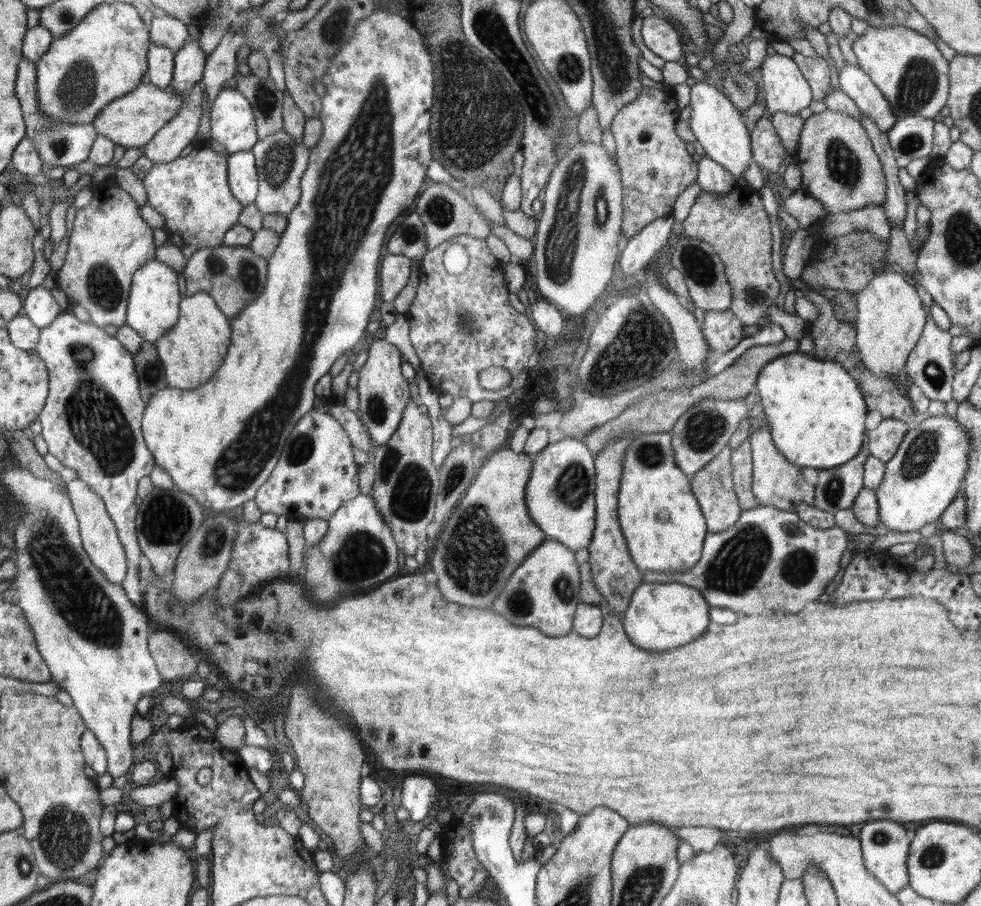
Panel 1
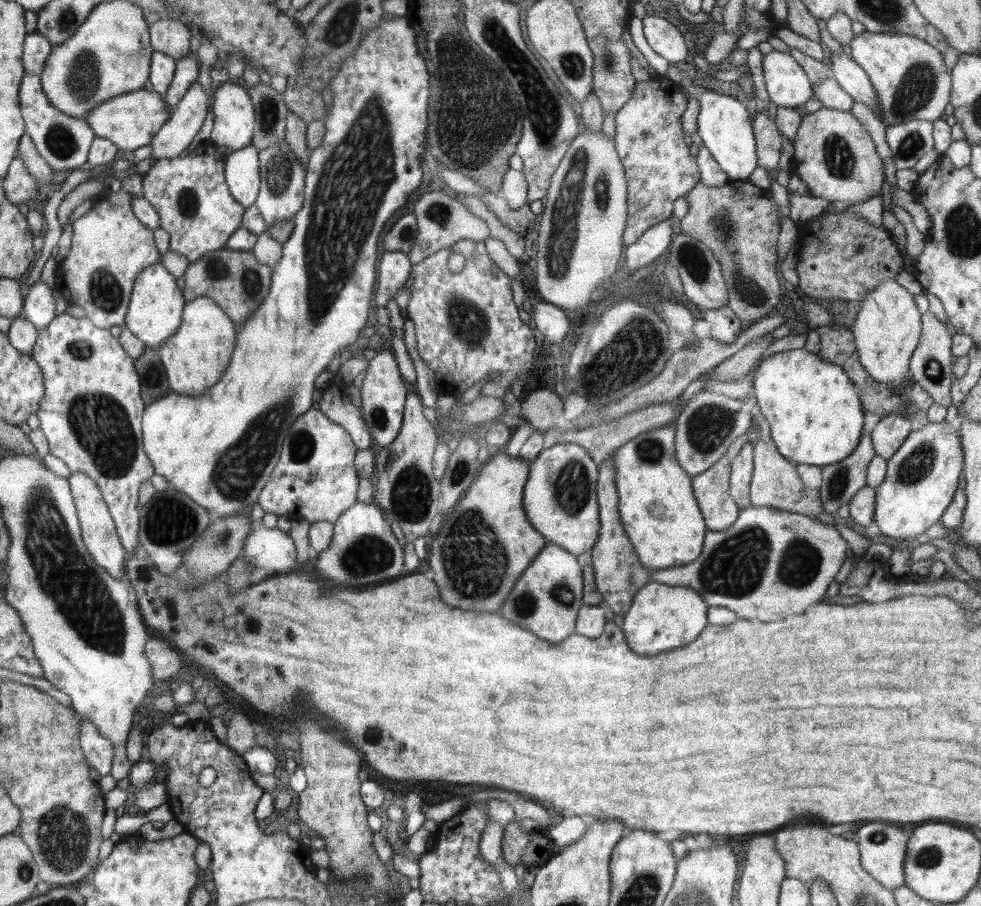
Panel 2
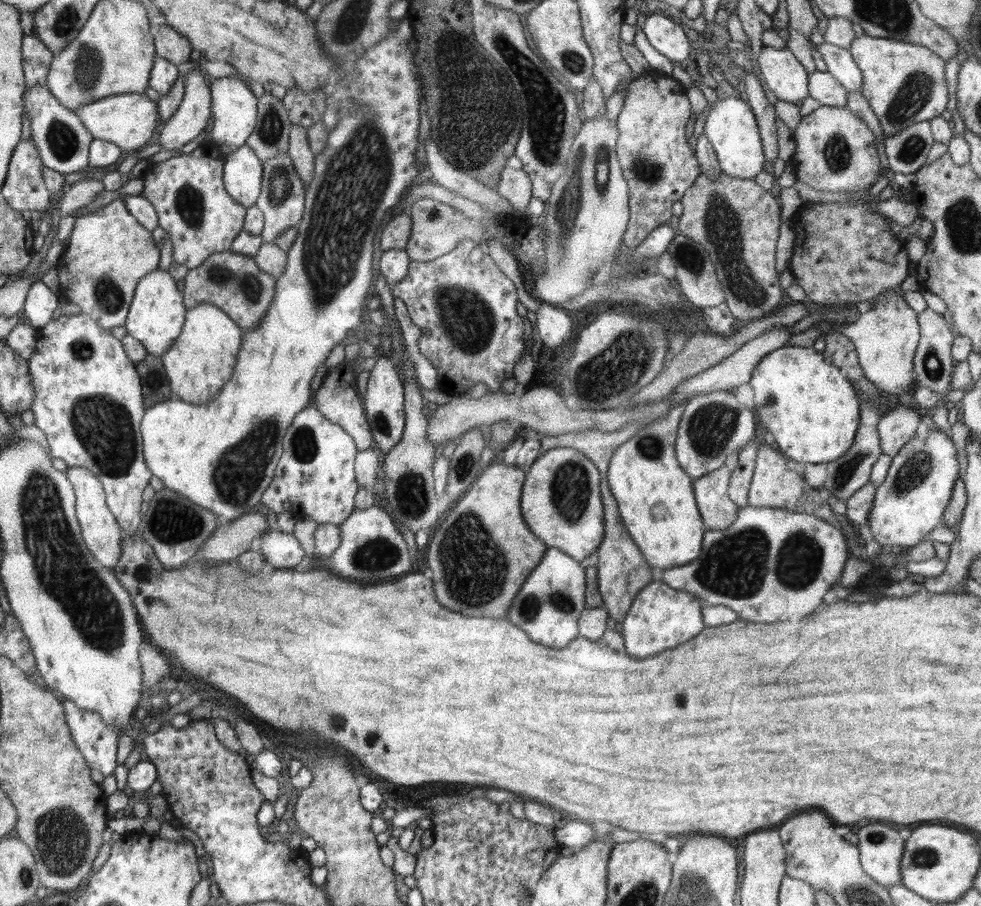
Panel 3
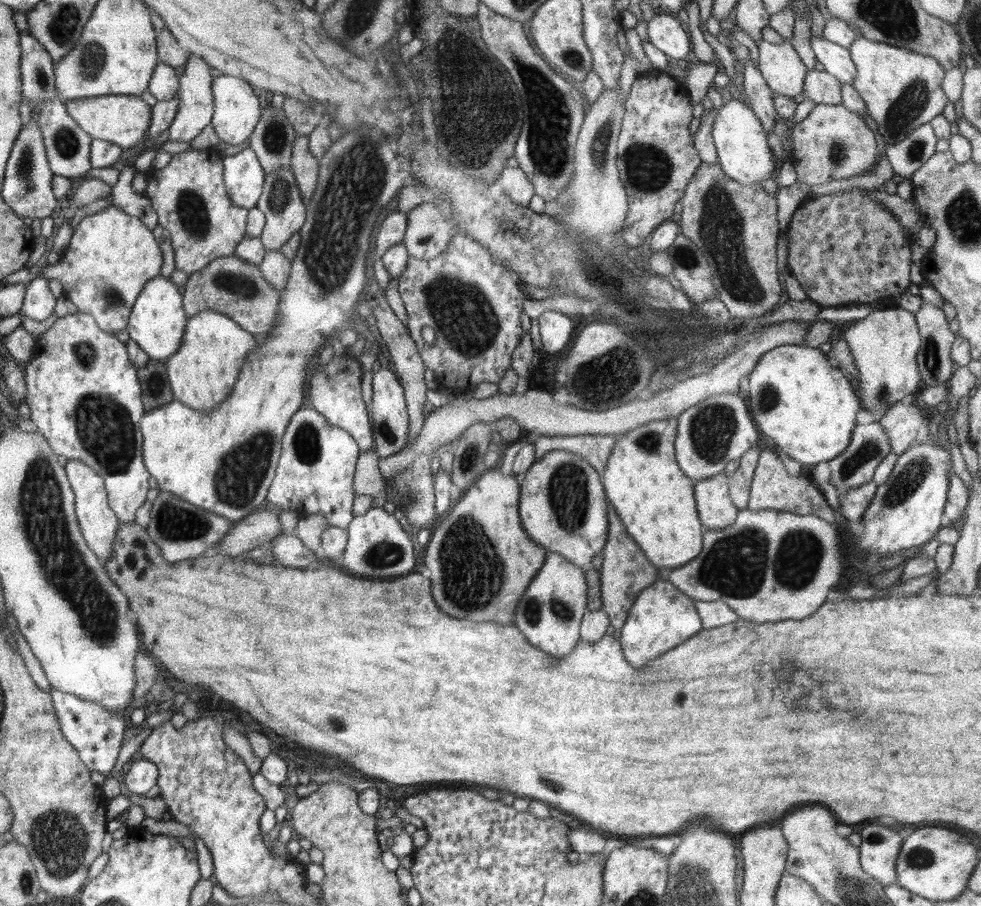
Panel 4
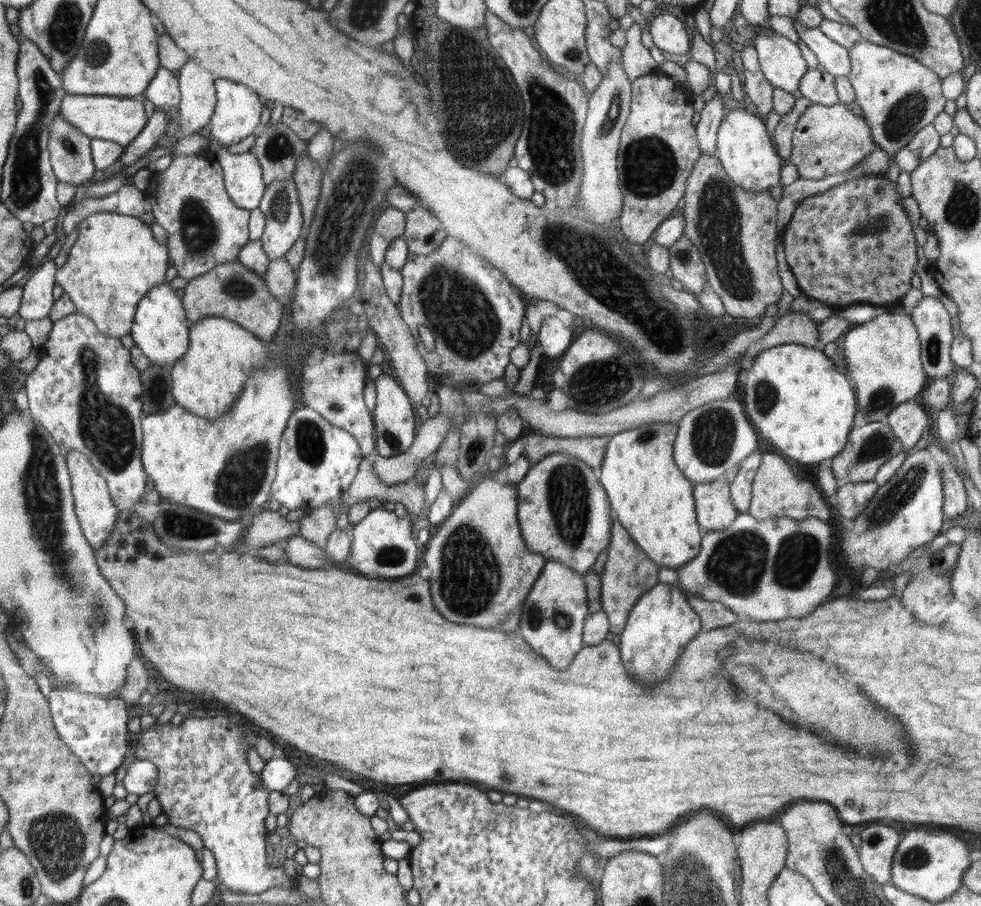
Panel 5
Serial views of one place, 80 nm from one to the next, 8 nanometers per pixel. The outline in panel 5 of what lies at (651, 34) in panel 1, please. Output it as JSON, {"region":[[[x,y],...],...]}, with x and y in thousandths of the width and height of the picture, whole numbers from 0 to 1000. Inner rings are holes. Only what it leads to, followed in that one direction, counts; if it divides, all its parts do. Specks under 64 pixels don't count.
{"region":[[[671,12],[663,23],[662,34],[668,51],[681,60],[695,62],[703,55],[703,34],[690,13]]]}

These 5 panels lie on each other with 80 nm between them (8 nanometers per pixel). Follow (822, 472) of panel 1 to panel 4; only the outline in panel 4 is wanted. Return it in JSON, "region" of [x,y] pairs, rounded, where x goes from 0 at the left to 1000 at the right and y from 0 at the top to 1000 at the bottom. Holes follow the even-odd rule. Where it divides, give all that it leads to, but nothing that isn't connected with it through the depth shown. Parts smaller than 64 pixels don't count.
{"region":[[[895,465],[873,469],[867,478],[864,494],[852,506],[844,509],[847,519],[845,531],[852,538],[856,546],[864,540],[889,531],[896,510],[899,510],[905,501],[909,500],[906,483],[902,480],[899,469]]]}

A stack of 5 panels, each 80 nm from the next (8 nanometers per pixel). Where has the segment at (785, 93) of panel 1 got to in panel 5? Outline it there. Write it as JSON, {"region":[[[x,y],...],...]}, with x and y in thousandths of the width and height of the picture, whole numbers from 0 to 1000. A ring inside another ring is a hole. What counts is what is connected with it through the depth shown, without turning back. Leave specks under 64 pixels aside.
{"region":[[[788,34],[786,39],[774,38],[768,52],[772,55],[777,81],[788,97],[803,104],[814,99],[815,88],[825,75],[813,47]]]}

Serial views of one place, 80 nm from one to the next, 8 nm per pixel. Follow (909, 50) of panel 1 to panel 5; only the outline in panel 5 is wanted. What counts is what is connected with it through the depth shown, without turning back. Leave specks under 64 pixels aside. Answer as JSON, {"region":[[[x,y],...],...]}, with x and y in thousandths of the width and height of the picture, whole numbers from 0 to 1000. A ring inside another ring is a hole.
{"region":[[[882,43],[875,45],[865,55],[865,63],[867,79],[864,82],[864,89],[867,92],[869,98],[871,98],[871,105],[873,105],[873,117],[879,120],[880,132],[887,140],[887,146],[889,146],[889,156],[893,158],[897,166],[907,172],[903,195],[913,202],[918,188],[909,173],[922,160],[926,159],[926,156],[932,153],[935,146],[938,146],[943,139],[951,137],[956,126],[962,123],[965,109],[959,102],[960,86],[933,64]]]}

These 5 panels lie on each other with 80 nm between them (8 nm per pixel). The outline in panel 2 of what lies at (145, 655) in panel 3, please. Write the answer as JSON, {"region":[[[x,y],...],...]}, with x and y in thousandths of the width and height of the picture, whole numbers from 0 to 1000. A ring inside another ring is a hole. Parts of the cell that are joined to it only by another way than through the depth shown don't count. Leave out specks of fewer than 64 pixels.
{"region":[[[163,702],[152,703],[147,720],[154,733],[155,748],[159,752],[174,749],[177,744],[190,740],[185,720]]]}

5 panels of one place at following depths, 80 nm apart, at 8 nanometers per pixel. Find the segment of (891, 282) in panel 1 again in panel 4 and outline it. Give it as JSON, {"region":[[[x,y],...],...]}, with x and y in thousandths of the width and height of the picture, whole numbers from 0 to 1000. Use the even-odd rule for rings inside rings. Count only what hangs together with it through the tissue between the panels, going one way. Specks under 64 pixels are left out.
{"region":[[[917,339],[895,341],[873,354],[860,366],[875,407],[875,430],[883,453],[901,457],[910,446],[926,443],[936,433],[938,415],[934,395],[939,381],[939,369],[932,345]]]}

